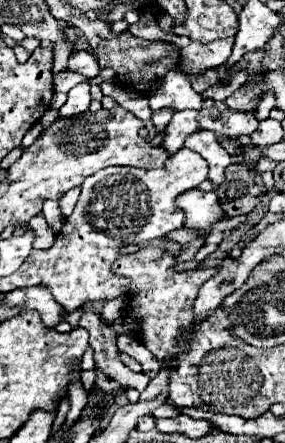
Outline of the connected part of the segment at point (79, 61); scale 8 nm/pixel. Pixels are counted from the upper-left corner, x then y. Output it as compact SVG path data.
M75 49L69 55L69 71L77 71L77 73L81 73L85 77L97 77L99 75L99 63L97 63L93 53Z

